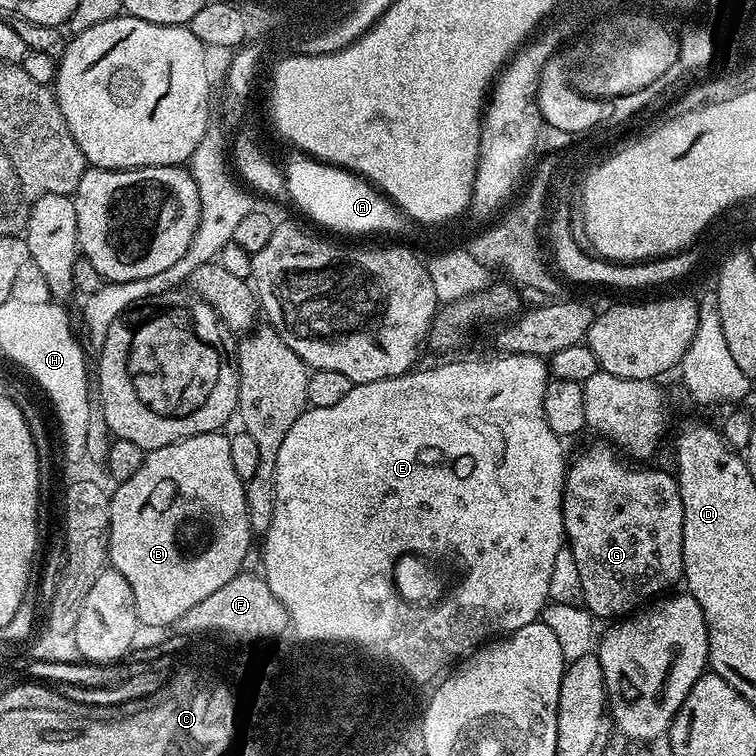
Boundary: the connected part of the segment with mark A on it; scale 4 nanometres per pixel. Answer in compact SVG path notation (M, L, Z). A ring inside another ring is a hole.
M306 154L306 156L308 156L308 162L286 162L286 177L288 181L288 195L291 202L296 203L310 219L317 220L322 227L333 228L336 232L392 232L395 228L400 228L406 223L405 217L401 213L401 206L396 203L391 193L384 189L384 184L369 175L367 170L362 169L362 167L355 167L353 164L336 164L336 168L332 170L332 166L326 166L324 155Z

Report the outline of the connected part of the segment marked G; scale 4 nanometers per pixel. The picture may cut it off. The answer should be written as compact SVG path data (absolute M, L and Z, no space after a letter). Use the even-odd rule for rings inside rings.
M607 443L584 452L569 463L564 478L564 534L578 566L580 594L593 617L623 617L635 604L679 581L684 575L684 507L680 485L671 471L655 472L652 466L627 468Z

